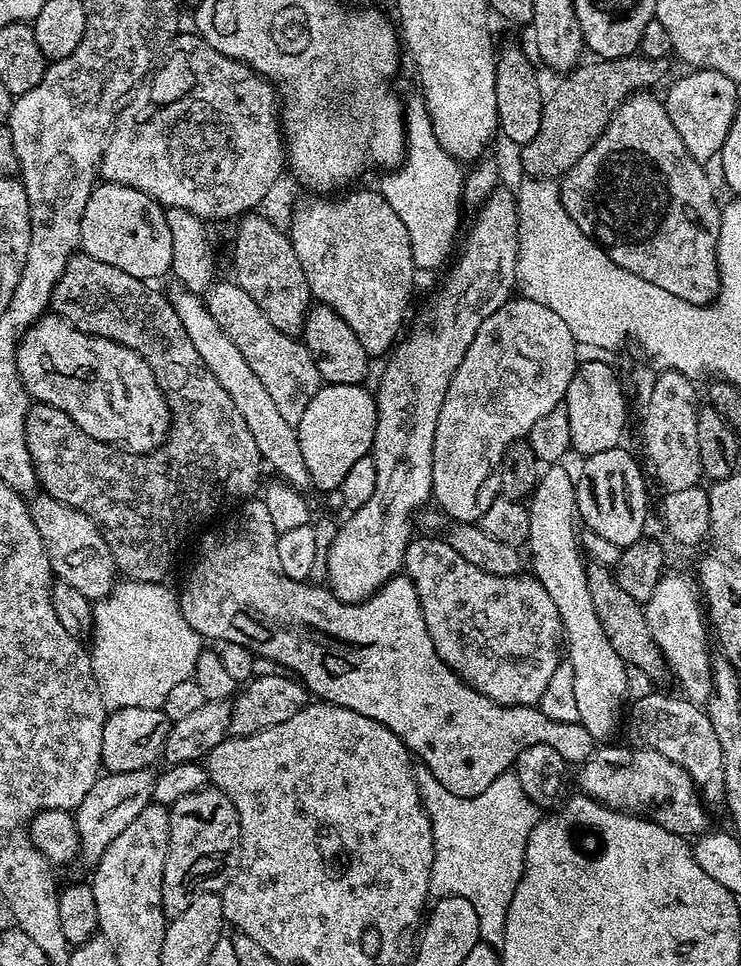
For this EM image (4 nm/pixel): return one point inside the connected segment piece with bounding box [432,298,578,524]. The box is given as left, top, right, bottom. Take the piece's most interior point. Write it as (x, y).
(519, 366)

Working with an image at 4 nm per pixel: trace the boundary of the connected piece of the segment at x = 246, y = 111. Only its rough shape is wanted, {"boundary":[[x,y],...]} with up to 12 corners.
{"boundary":[[173,36],[99,175],[205,222],[285,171],[278,93]]}

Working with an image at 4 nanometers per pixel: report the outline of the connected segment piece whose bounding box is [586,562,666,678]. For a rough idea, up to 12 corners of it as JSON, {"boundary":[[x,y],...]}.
{"boundary":[[587,565],[598,621],[627,665],[665,675],[641,601],[612,568]]}

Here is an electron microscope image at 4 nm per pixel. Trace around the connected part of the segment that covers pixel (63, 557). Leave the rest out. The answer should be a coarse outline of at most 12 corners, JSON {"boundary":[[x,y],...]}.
{"boundary":[[47,494],[30,511],[53,577],[93,602],[118,569],[100,527]]}

